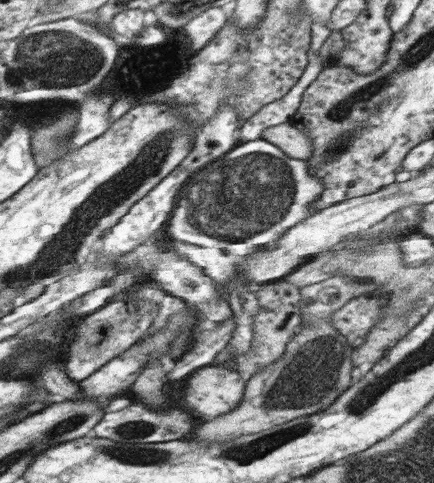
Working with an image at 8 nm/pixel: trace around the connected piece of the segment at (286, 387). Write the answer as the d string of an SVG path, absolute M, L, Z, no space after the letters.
M330 277L316 285L300 289L300 313L304 317L304 329L298 331L288 343L280 361L268 365L262 373L256 373L246 383L246 397L226 417L206 421L194 429L190 439L196 441L226 441L250 433L262 433L278 425L290 423L298 417L310 417L314 413L326 411L346 389L350 389L354 379L354 349L338 329L330 325L330 315L342 309L352 297L368 295L370 291L380 291L382 283L362 283L356 277Z

